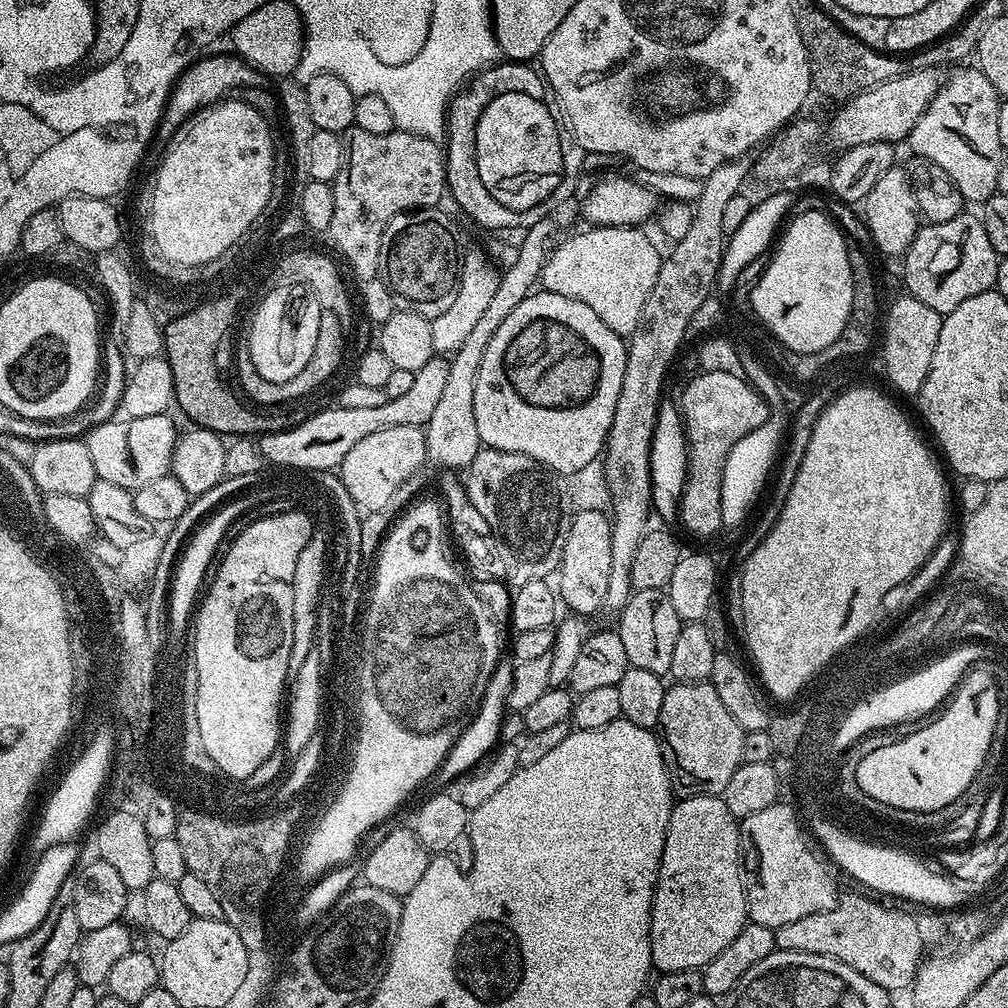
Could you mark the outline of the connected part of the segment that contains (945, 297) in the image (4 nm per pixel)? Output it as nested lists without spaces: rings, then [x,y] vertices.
[[[961,214],[941,224],[925,223],[902,257],[907,295],[941,314],[956,309],[961,300],[991,292],[996,287],[1001,257],[990,246],[979,215],[968,215]]]

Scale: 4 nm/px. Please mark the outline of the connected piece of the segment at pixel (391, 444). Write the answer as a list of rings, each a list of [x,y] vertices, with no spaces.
[[[390,426],[386,430],[378,430],[378,434],[369,434],[367,438],[362,438],[362,442],[356,443],[341,462],[338,475],[357,507],[367,510],[385,505],[402,482],[406,482],[409,476],[417,475],[416,467],[425,463],[425,460],[423,427]]]

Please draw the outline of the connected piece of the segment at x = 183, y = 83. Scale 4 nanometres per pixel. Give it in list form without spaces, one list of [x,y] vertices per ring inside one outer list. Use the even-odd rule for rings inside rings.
[[[201,55],[199,60],[185,68],[184,73],[176,79],[176,85],[172,87],[172,92],[164,103],[164,113],[160,115],[160,122],[156,126],[155,134],[152,135],[152,143],[144,153],[142,164],[145,169],[148,167],[149,170],[155,170],[160,167],[160,159],[164,157],[164,151],[168,149],[168,144],[174,138],[176,131],[203,108],[211,108],[229,94],[239,93],[236,92],[239,88],[260,88],[266,82],[264,73],[237,55],[212,55]]]

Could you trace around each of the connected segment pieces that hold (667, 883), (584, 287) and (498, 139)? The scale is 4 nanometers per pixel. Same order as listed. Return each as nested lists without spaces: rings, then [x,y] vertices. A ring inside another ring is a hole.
[[[686,796],[672,806],[666,842],[660,859],[660,876],[652,899],[652,966],[657,973],[704,969],[749,923],[748,893],[742,871],[740,826],[720,796]]]
[[[639,227],[635,228],[598,228],[587,229],[569,240],[555,245],[548,254],[548,261],[544,264],[542,273],[543,291],[554,294],[566,294],[566,298],[574,298],[578,302],[586,302],[614,334],[625,338],[632,335],[638,326],[638,318],[642,318],[642,306],[646,306],[646,298],[650,298],[650,290],[654,290],[654,282],[658,278],[658,270],[662,259],[662,252],[652,245],[650,237]]]
[[[500,96],[492,108],[482,110],[476,123],[476,134],[480,139],[480,172],[484,176],[484,184],[504,200],[504,204],[512,204],[513,210],[530,210],[538,206],[559,184],[563,174],[562,149],[559,145],[559,125],[551,112],[544,112],[536,100],[528,100],[528,96]]]

